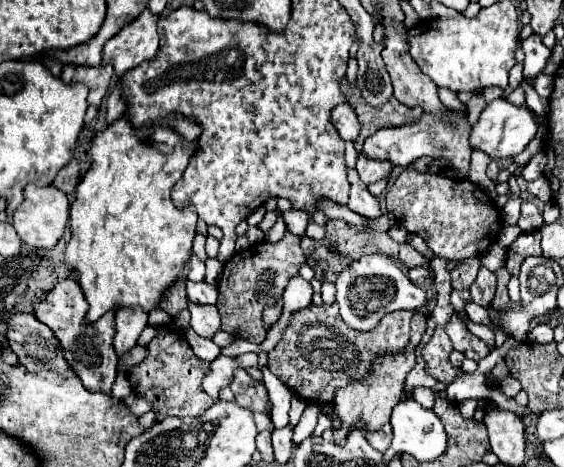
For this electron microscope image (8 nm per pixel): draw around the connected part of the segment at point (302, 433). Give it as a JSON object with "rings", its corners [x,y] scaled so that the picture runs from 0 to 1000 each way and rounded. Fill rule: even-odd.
{"rings":[[[544,869],[539,878],[528,908],[521,916],[520,946],[523,953],[532,951],[543,936],[551,931],[562,910],[562,891],[544,891]]]}

